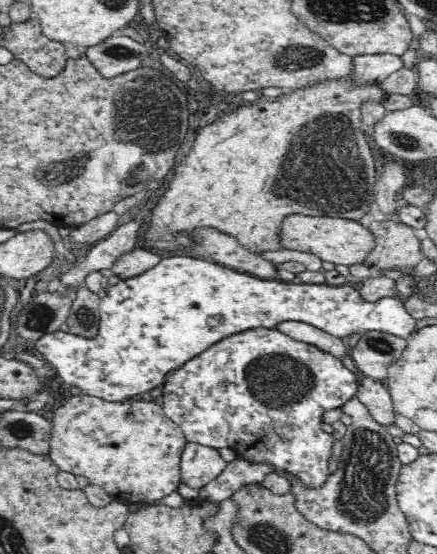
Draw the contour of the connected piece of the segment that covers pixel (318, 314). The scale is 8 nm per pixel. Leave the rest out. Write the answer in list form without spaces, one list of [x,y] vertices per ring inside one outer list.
[[[171,256],[162,258],[158,265],[148,271],[120,278],[114,285],[104,284],[99,303],[101,323],[96,338],[88,340],[59,330],[34,340],[34,350],[58,370],[64,383],[78,388],[80,394],[104,401],[123,402],[134,395],[162,386],[168,374],[180,369],[188,359],[206,351],[212,343],[218,343],[222,337],[230,337],[254,327],[276,329],[280,321],[302,321],[340,339],[350,337],[356,331],[362,334],[366,334],[366,331],[380,331],[406,339],[415,330],[416,320],[406,312],[404,303],[413,295],[416,276],[413,271],[400,273],[393,275],[393,280],[397,296],[368,302],[362,301],[359,291],[345,283],[333,286],[327,283],[295,284],[262,279],[202,260],[202,257]]]

